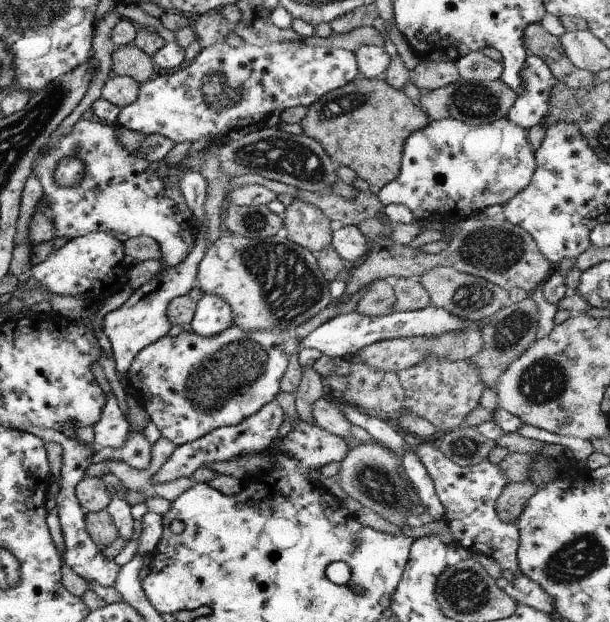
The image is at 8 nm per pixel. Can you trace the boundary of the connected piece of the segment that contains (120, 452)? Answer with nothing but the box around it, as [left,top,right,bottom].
[92,427,150,469]

